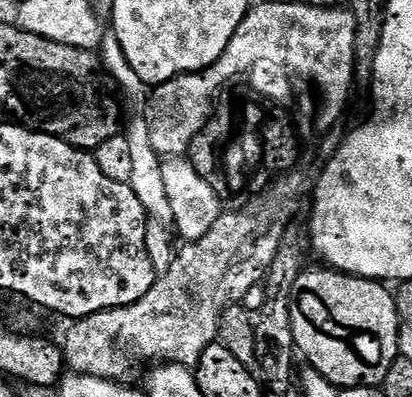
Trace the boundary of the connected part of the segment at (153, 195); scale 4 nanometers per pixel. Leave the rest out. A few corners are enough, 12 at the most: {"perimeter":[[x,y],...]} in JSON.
{"perimeter":[[116,36],[99,55],[127,109],[123,134],[131,146],[131,182],[142,209],[166,226],[174,221],[163,160],[145,84]]}

